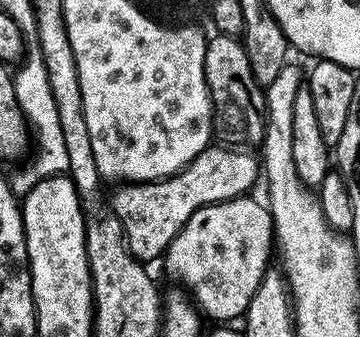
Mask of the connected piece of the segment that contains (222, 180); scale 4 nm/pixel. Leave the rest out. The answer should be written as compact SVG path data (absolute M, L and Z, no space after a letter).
M210 144L194 160L185 166L176 174L169 178L163 178L157 182L133 182L131 184L120 184L115 187L116 190L112 196L110 194L110 210L115 214L120 226L124 230L124 240L128 251L139 258L145 264L151 264L152 261L163 259L164 252L168 245L178 236L180 229L198 212L198 208L209 206L215 202L225 202L231 198L242 198L249 193L248 190L256 182L256 177L261 177L262 166L258 161L257 155L244 148L229 148L224 144Z

